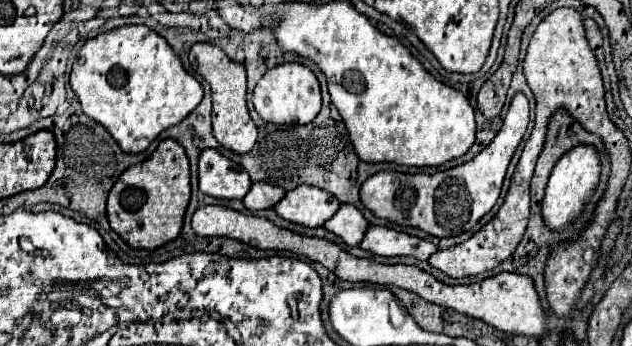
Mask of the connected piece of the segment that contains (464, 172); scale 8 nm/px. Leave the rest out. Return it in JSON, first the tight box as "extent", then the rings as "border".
{"extent":[361,93,529,237],"border":[[[517,93],[511,101],[501,131],[477,157],[435,175],[407,175],[395,171],[375,173],[361,185],[361,203],[381,219],[389,219],[407,227],[417,227],[435,237],[461,235],[469,231],[497,203],[509,161],[525,135],[527,123],[529,103],[523,93]]]}

